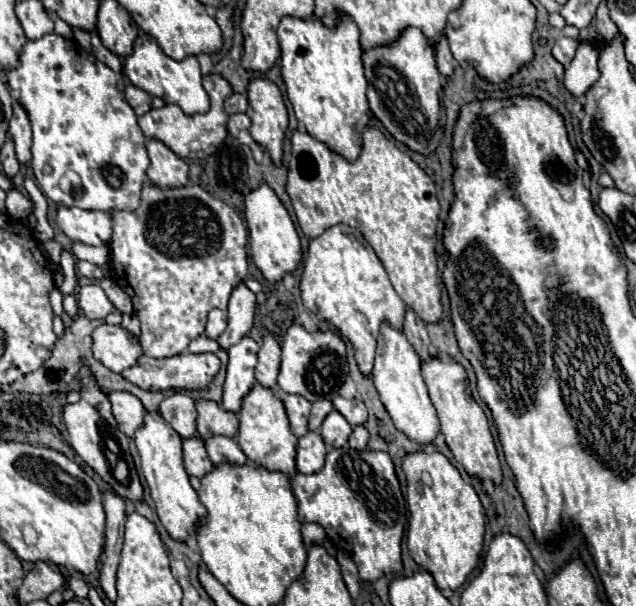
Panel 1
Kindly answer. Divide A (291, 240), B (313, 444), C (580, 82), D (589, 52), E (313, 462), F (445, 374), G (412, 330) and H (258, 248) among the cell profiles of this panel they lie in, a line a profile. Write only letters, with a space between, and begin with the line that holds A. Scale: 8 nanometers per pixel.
A H
B E
C D
F
G

